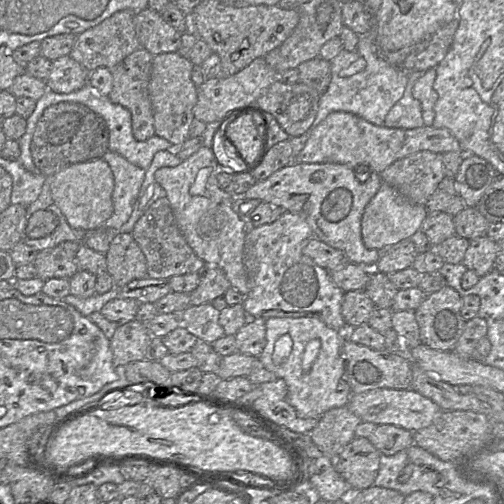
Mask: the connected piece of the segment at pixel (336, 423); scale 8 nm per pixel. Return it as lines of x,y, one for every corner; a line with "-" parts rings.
348,406
325,412
310,432
312,442
333,460
354,439
356,427
361,423

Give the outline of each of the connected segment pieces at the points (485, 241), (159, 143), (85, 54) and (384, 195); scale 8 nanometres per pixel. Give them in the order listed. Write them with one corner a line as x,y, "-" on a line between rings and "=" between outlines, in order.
487,235
469,240
462,263
480,278
494,269
498,245
=
86,84
81,89
76,90
74,92
64,94
64,93
56,93
52,90
48,90
44,93
44,95
36,101
36,107
33,113
26,119
27,127
25,133
22,135
20,139
18,139
18,143
20,146
20,156
19,160
26,170
32,173
40,173
37,166
34,164
31,152
30,152
30,143
36,128
36,124
41,117
43,111
52,104
58,102
80,102
89,106
91,109
96,112
100,112
104,118
106,119
109,126
109,150
112,152
116,152
123,157
125,157
132,164
141,167
143,169
147,169
152,162
154,155
161,150
173,150
174,146
165,138
162,138
158,135
153,135
152,137
139,141
135,139
132,133
132,115
130,111
121,106
119,104
113,103
108,96
100,95
96,92
90,84
=
122,10
77,35
73,49
68,56
90,73
100,67
114,68
138,48
140,44
134,28
134,12
=
382,182
379,190
366,205
361,219
364,245
369,249
383,251
404,239
410,239
428,215
425,205
418,205
404,198
395,188

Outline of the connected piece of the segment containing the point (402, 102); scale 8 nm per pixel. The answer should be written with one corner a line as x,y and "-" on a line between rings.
414,71
408,73
408,82
403,96
390,109
384,120
384,126
389,128
415,129
424,126
421,104
412,94
416,81
424,72

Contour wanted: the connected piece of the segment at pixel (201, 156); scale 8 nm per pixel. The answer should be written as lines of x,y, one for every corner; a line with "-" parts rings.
202,146
174,167
161,167
155,172
163,187
176,222
194,253
206,264
220,268
232,288
246,296
249,282
243,263
245,223
232,208
233,195
219,186
217,161
212,146

